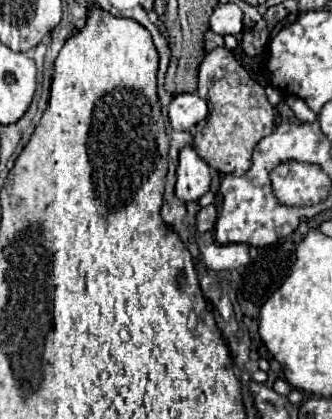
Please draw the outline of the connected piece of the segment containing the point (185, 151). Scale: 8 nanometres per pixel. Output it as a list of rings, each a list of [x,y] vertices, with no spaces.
[[[185,146],[179,152],[175,196],[183,202],[197,202],[211,184],[209,164],[195,152],[193,146]]]

